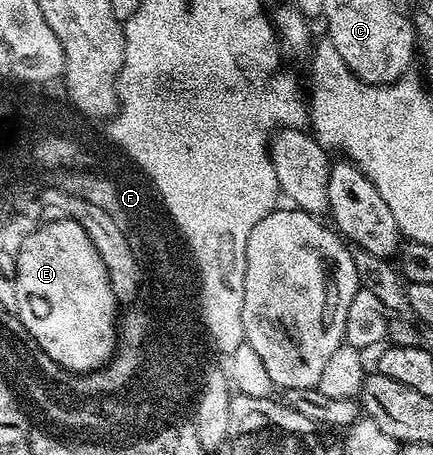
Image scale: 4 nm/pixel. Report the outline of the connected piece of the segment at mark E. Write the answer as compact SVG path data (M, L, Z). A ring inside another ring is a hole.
M64 215L61 216L61 218L61 221L48 221L45 225L44 223L41 224L39 228L35 230L35 234L32 236L32 241L30 242L30 240L26 240L25 245L21 247L21 256L23 257L23 279L21 280L21 283L22 295L24 296L26 304L26 319L30 328L32 328L34 337L38 338L40 341L39 345L42 346L42 351L44 351L46 355L50 355L54 362L63 366L68 364L71 370L79 373L90 373L107 364L116 350L118 332L118 309L116 313L116 308L118 308L118 302L116 299L116 293L112 290L112 281L108 274L106 263L102 259L102 255L94 247L90 235L86 235L86 231L83 227L81 227L77 221L73 221L71 217Z

